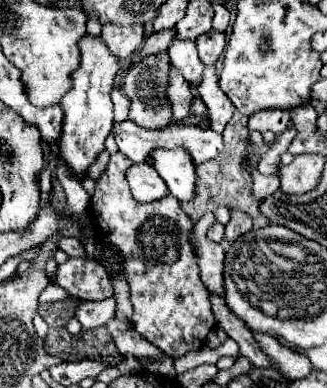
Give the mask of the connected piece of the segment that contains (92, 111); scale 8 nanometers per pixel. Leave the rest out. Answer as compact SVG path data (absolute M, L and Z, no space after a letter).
M84 37L80 41L82 61L74 71L72 89L62 97L64 121L62 121L62 137L60 137L60 159L72 171L74 177L82 179L88 173L88 167L94 165L96 157L106 149L104 141L112 131L114 123L114 105L110 99L110 91L114 87L114 77L118 73L118 59L110 55L106 45L100 39Z

